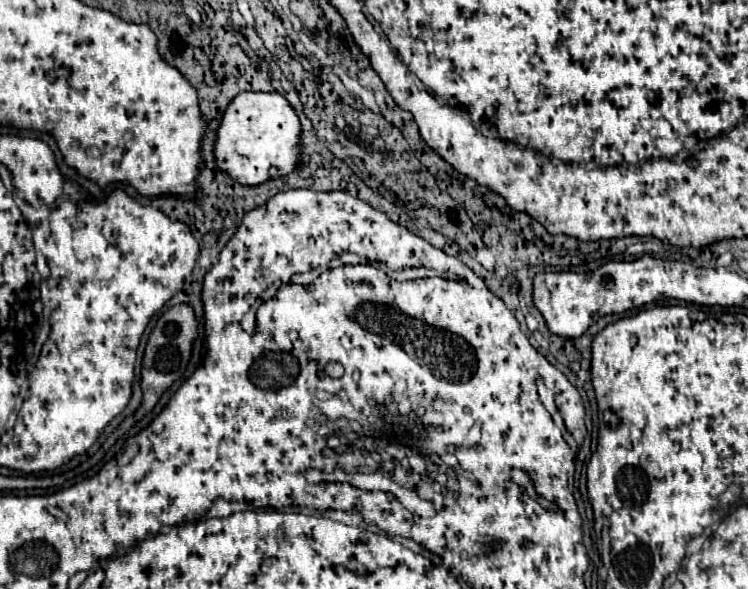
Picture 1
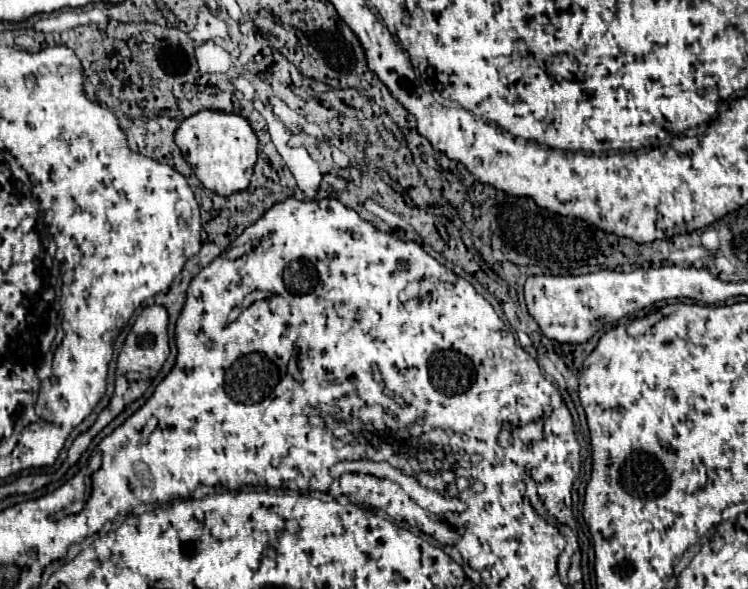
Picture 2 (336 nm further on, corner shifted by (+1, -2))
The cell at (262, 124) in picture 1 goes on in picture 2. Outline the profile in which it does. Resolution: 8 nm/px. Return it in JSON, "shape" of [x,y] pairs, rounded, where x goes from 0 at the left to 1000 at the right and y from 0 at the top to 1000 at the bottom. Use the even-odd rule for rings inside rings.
{"shape":[[[270,187],[241,211],[233,238],[246,272],[278,323],[291,326],[294,333],[307,333],[332,319],[345,272],[345,231],[326,197],[297,187]]]}

